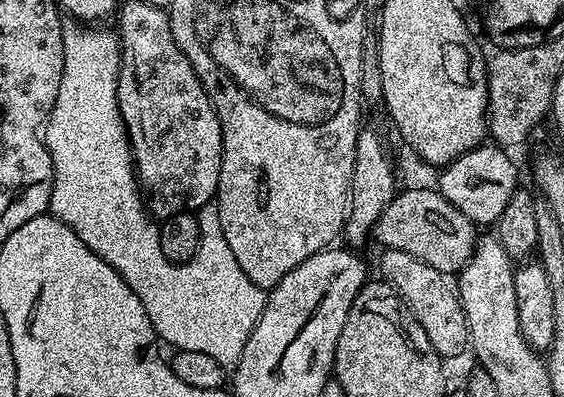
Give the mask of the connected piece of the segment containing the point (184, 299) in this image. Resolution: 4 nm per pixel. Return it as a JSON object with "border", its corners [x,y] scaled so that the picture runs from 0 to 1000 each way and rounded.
{"border":[[[133,50],[112,58],[108,222],[101,222],[101,252],[73,327],[76,360],[94,403],[89,537],[129,574],[142,605],[229,715],[257,768],[266,814],[284,859],[316,882],[363,887],[378,897],[385,917],[413,927],[427,907],[434,856],[441,856],[470,776],[475,733],[449,715],[449,705],[427,685],[427,665],[420,665],[420,645],[413,645],[399,605],[399,584],[392,584],[388,519],[379,504],[349,531],[356,564],[356,615],[342,655],[314,662],[300,657],[293,645],[285,627],[280,567],[268,549],[250,486],[232,358],[225,348],[225,325],[211,280],[211,98],[199,78],[195,86],[190,76],[160,76],[154,65],[160,63]]]}

